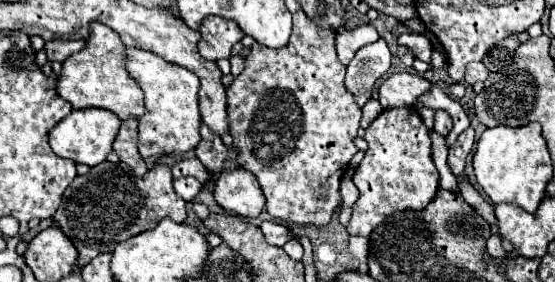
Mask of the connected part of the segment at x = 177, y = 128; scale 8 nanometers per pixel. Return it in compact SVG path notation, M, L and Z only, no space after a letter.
M128 49L128 73L140 83L144 89L144 103L146 115L140 117L138 125L138 151L144 159L154 155L182 155L192 151L200 143L200 105L198 105L198 87L200 79L178 67L176 63L166 63L166 59L142 51L142 49Z

